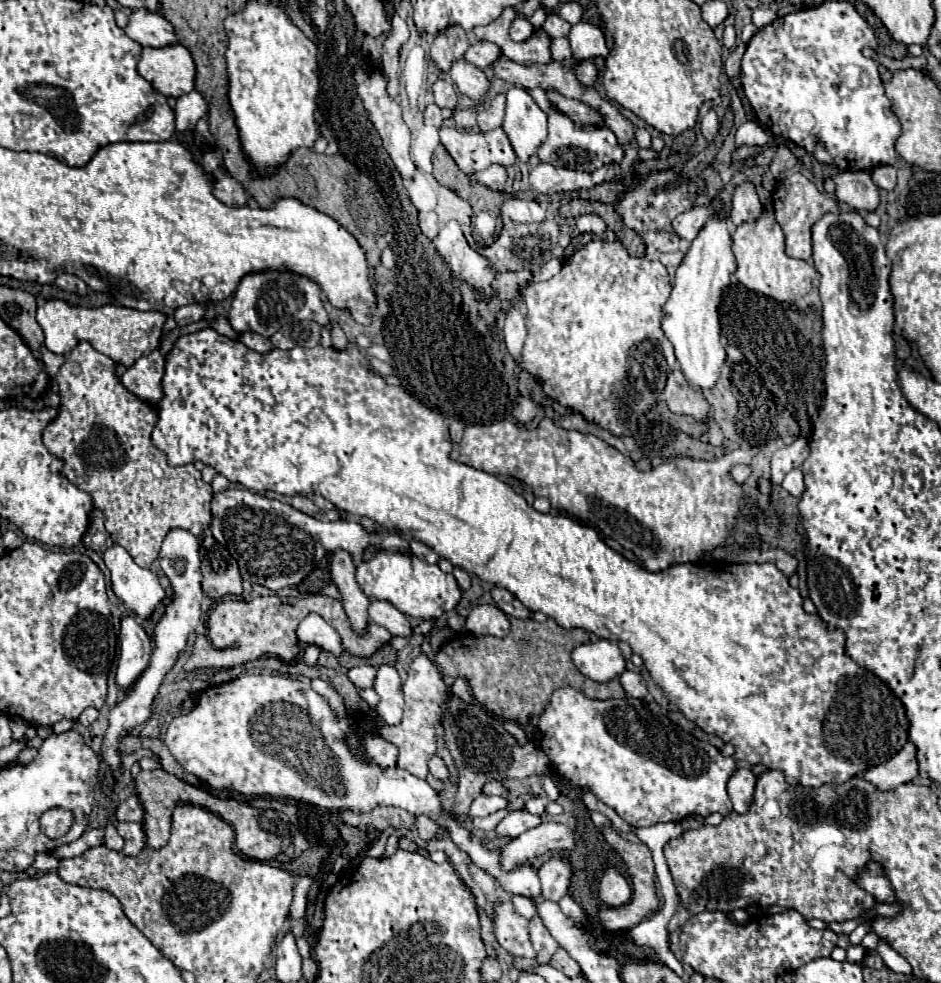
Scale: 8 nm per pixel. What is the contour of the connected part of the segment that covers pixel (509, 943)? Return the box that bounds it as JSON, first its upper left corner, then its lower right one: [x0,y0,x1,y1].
[493,901,535,959]

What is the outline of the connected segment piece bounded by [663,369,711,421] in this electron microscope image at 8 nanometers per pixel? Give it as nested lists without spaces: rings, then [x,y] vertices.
[[[679,369],[669,373],[667,385],[663,389],[663,399],[667,401],[673,413],[685,413],[701,421],[705,421],[711,415],[711,405],[707,403],[703,393],[693,391]]]

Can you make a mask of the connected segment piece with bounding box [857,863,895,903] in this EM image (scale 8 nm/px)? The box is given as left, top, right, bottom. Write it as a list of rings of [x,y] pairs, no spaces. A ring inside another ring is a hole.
[[[869,863],[857,881],[865,891],[875,895],[881,903],[895,903],[895,893],[879,863]]]

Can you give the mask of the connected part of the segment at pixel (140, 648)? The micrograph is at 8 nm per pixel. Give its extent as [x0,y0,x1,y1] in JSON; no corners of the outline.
[117,617,151,691]

